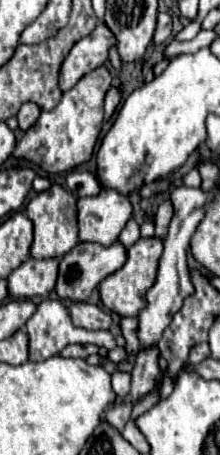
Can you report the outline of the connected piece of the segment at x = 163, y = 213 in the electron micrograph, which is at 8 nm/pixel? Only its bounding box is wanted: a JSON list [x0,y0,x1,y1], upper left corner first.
[156,201,172,239]

